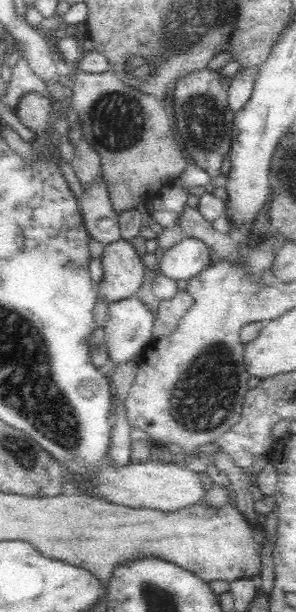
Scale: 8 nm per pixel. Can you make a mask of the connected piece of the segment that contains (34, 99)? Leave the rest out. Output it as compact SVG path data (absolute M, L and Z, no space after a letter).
M28 92L20 98L16 113L22 117L22 123L30 125L30 128L36 131L37 136L42 136L50 130L52 106L51 102L40 94Z

